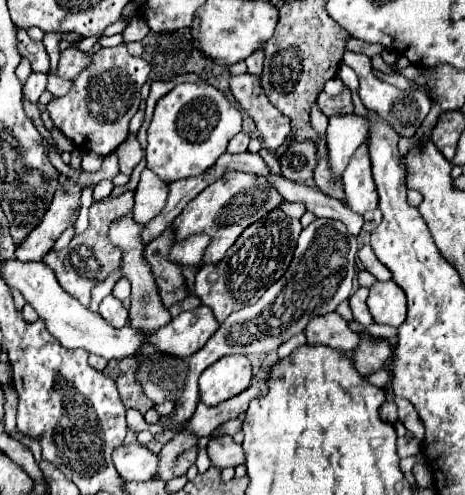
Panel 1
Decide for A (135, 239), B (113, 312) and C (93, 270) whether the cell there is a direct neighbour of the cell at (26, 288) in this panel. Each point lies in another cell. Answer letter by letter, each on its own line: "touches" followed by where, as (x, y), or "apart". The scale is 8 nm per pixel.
A: touches (138, 331)
B: touches (109, 323)
C: touches (62, 286)

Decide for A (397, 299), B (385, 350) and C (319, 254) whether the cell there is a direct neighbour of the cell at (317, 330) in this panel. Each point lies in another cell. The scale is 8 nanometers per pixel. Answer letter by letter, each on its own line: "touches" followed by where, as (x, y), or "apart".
A: apart
B: touches (359, 342)
C: touches (317, 315)

